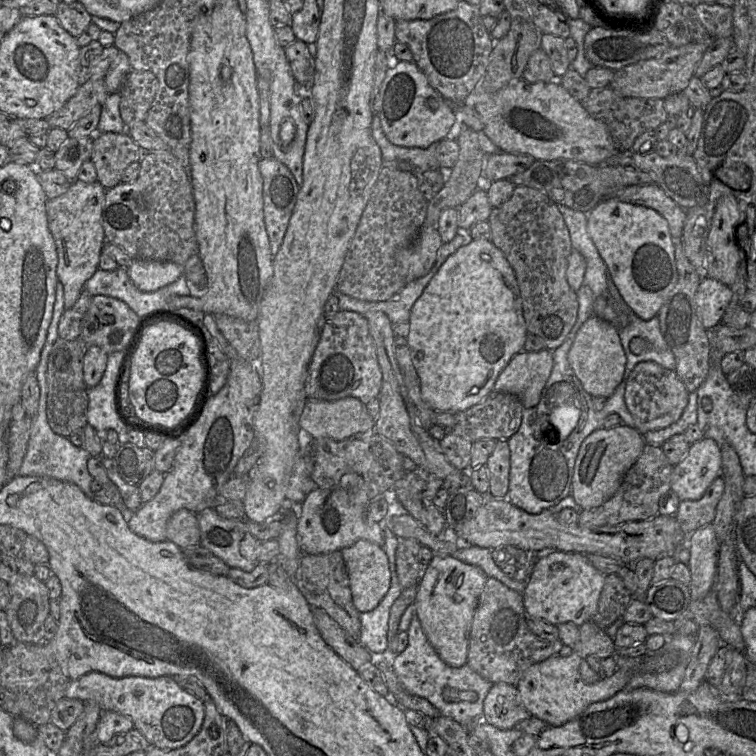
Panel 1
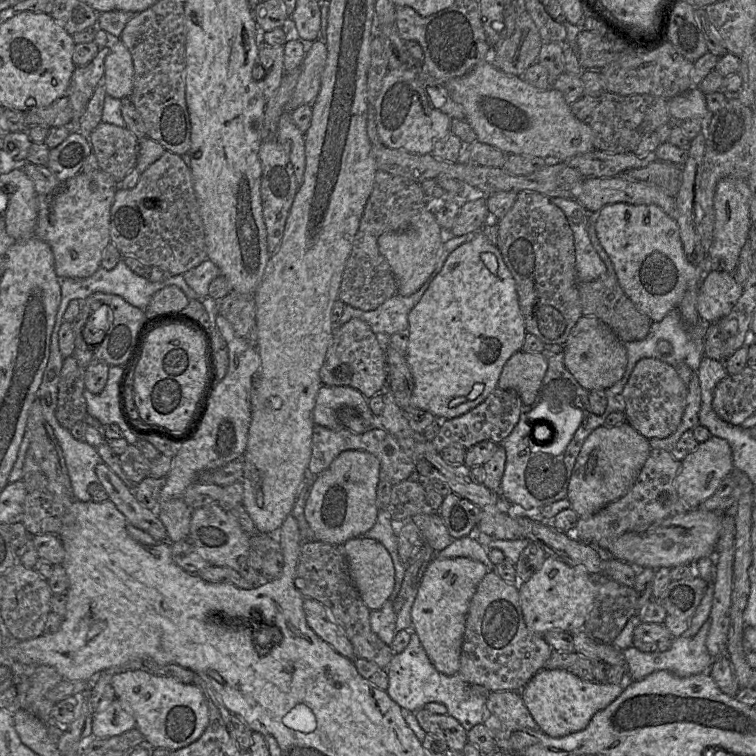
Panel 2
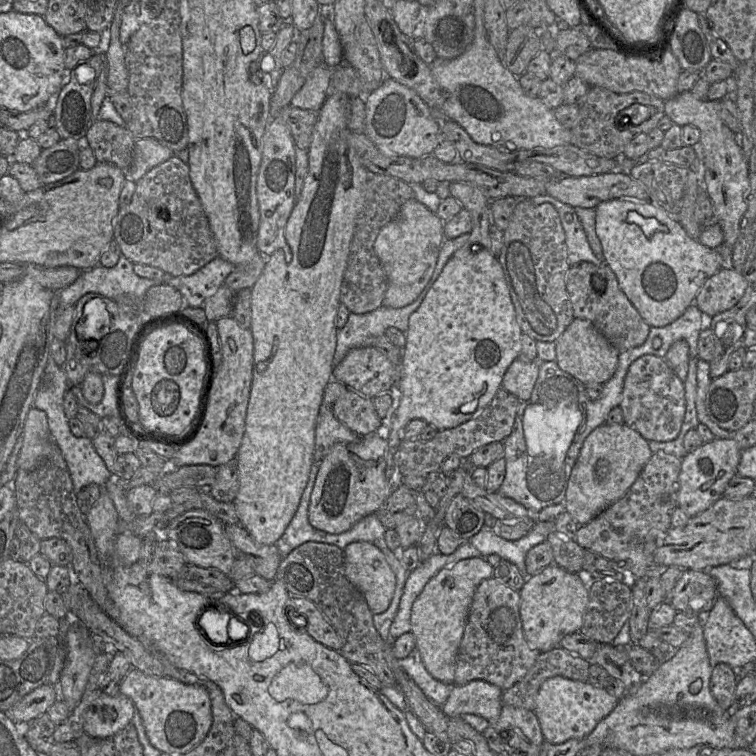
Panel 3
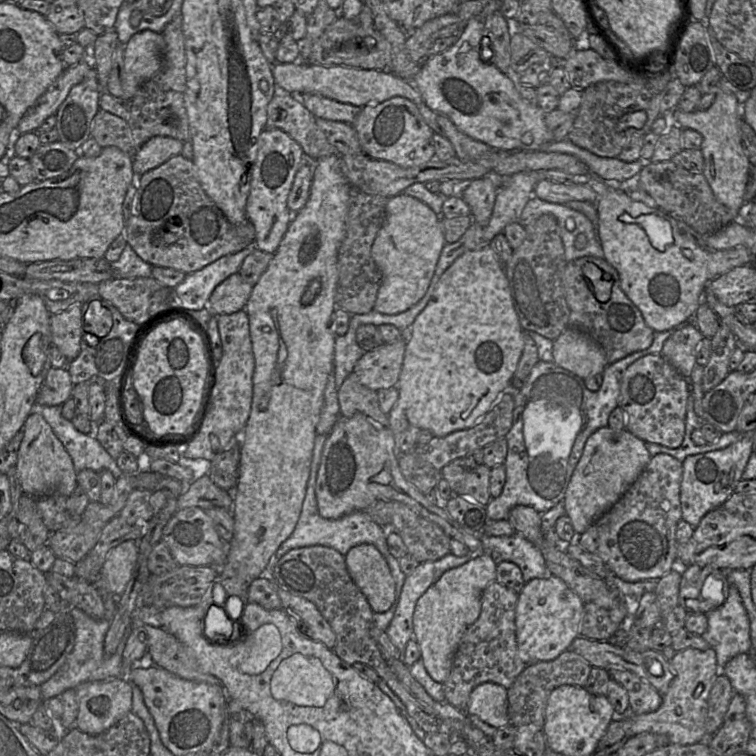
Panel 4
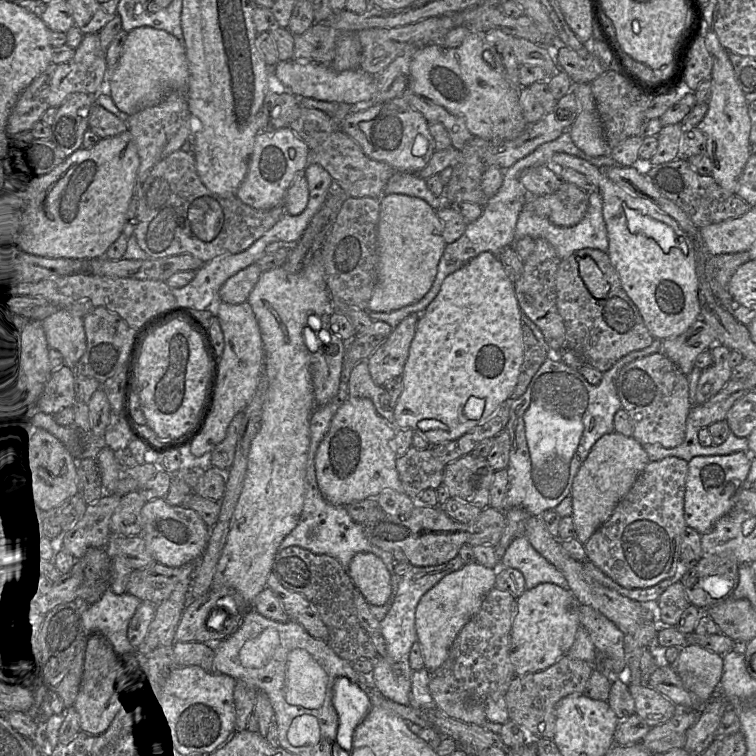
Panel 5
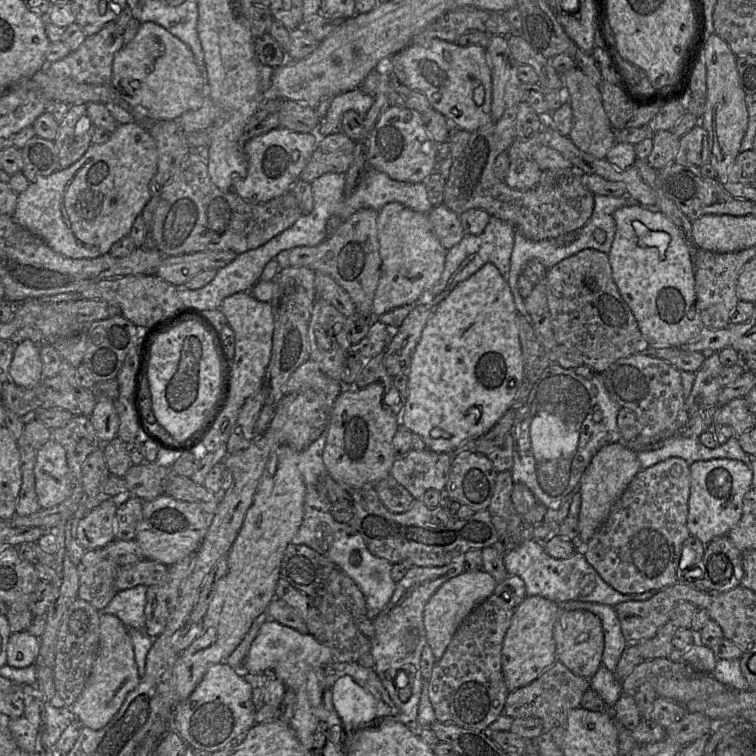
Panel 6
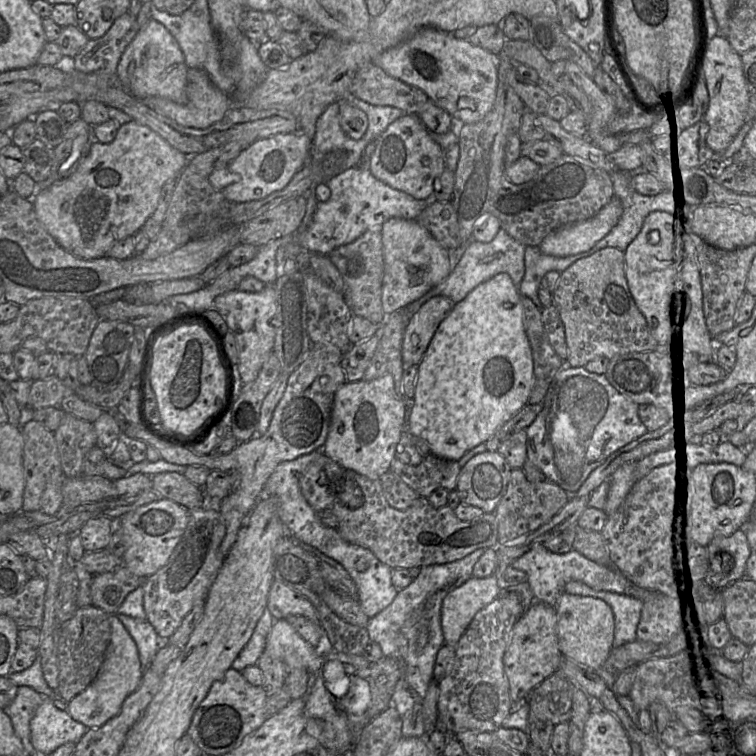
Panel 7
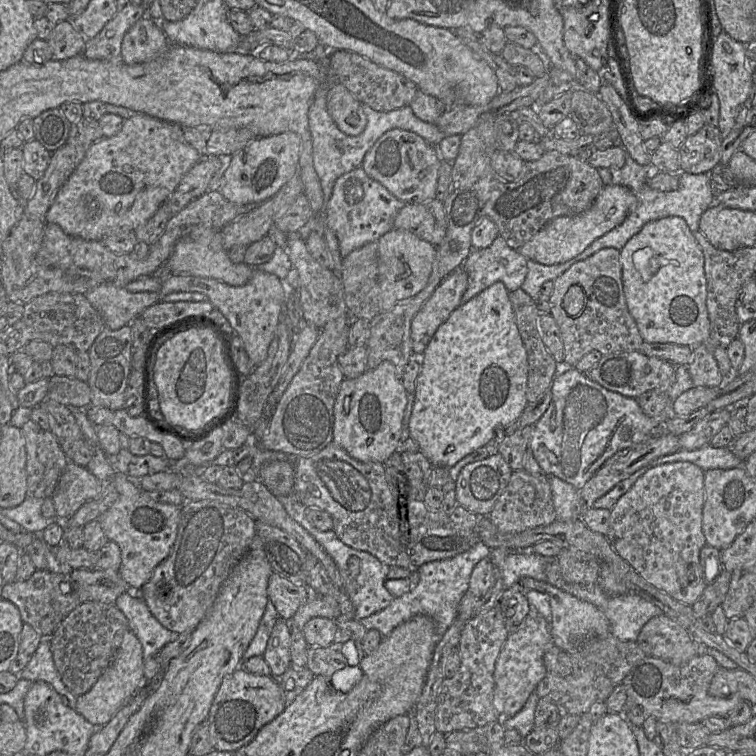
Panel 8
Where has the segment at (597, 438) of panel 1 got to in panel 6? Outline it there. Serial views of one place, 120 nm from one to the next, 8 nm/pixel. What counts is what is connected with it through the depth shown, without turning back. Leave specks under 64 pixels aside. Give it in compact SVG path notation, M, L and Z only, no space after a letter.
M624 442L608 444L595 454L579 482L581 506L577 519L578 543L581 547L587 544L603 525L614 505L640 471L637 453L629 449Z

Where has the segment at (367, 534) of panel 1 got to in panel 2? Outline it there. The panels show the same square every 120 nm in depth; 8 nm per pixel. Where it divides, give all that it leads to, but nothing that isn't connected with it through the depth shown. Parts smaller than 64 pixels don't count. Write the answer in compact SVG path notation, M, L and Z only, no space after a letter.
M366 451L341 452L330 466L315 477L304 515L315 541L340 545L361 537L376 523L379 508L377 487L380 481L380 460Z

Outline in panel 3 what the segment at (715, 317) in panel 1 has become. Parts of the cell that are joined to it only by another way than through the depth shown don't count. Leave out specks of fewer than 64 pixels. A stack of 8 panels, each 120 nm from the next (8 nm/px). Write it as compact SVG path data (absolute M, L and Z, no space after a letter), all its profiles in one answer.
M721 268L708 278L700 288L694 304L708 317L731 309L742 298L747 280L741 271Z

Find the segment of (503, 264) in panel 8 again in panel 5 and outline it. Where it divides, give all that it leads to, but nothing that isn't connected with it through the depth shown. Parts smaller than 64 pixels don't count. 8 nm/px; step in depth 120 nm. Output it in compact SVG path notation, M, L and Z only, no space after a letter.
M569 130L559 136L557 139L544 143L537 147L532 153L518 160L515 164L506 170L503 170L503 183L497 193L491 197L487 204L483 207L481 216L475 221L468 223L464 234L455 242L446 244L444 252L438 264L438 270L435 280L430 290L425 296L416 303L407 305L398 310L391 312L368 312L372 321L382 321L387 323L391 328L396 328L399 323L410 314L417 313L421 315L426 307L434 300L440 291L441 285L445 278L460 269L472 258L482 252L491 252L499 258L499 254L504 248L515 243L515 227L520 213L525 204L531 199L531 194L523 186L520 181L520 174L530 167L540 165L551 165L551 159L556 153L566 153L587 160L588 162L598 166L600 169L605 169L615 164L610 155L602 157L591 157L580 150L572 141Z

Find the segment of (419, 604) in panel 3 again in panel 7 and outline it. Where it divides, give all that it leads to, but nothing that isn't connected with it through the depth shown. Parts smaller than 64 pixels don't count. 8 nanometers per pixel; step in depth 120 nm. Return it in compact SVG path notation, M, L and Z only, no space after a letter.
M492 575L481 579L471 577L448 593L441 608L444 645L455 647L476 613L490 604L499 591L497 579Z

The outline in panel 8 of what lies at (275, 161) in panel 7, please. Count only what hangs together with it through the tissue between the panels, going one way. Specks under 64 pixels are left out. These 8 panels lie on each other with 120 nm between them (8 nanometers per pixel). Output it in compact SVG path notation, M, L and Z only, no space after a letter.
M283 132L268 137L257 137L243 149L231 155L223 173L220 193L237 205L259 205L270 199L298 173L300 137L294 132Z

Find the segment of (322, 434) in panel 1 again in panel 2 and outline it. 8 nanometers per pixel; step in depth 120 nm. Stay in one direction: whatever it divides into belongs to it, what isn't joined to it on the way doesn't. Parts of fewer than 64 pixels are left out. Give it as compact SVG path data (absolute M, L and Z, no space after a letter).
M323 385L317 396L313 411L315 425L337 429L343 427L338 420L338 410L343 406L350 406L358 411L369 429L383 429L380 418L370 409L369 399L358 390L349 386Z

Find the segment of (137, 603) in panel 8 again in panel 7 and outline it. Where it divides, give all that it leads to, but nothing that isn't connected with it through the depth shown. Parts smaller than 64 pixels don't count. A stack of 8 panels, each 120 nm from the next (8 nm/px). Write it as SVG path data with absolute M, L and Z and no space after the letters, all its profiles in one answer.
M117 612L114 615L117 616L136 643L139 660L142 669L145 670L157 652L169 643L168 639L159 636L147 619L133 618Z

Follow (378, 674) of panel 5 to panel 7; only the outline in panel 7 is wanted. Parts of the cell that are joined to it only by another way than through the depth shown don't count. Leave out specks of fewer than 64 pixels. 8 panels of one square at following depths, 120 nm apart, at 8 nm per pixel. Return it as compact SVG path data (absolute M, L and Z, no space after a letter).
M477 549L464 558L446 563L421 567L419 575L411 584L398 591L392 603L377 615L369 618L366 629L370 641L379 644L383 656L395 659L400 664L400 678L391 697L390 707L394 707L402 719L402 737L423 738L425 725L422 714L423 699L428 686L433 680L433 669L438 651L444 645L444 636L441 628L441 608L448 593L460 587L472 577L473 567L486 549Z

